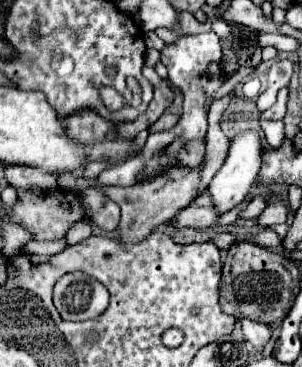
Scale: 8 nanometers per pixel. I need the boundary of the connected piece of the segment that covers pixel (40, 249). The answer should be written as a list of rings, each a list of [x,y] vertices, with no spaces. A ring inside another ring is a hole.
[[[64,239],[54,241],[54,243],[26,243],[24,245],[24,253],[36,253],[36,255],[56,255],[62,249],[66,249]]]

